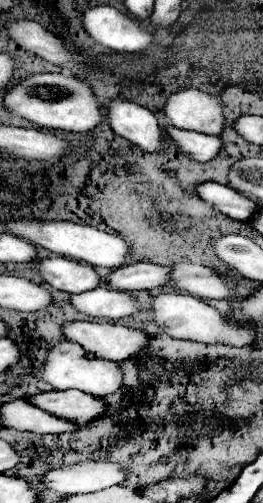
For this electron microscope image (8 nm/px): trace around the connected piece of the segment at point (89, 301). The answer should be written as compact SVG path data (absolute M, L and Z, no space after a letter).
M99 286L81 294L71 294L69 304L87 316L105 320L129 318L141 310L139 302L133 300L127 292L113 290L107 286Z

